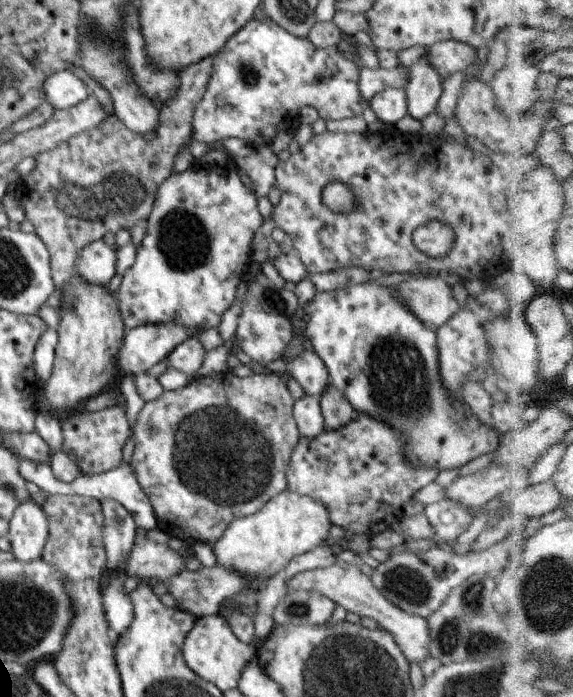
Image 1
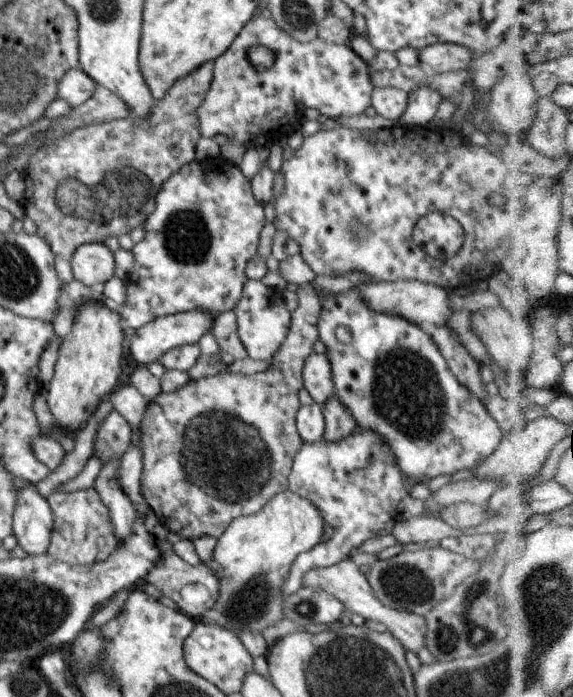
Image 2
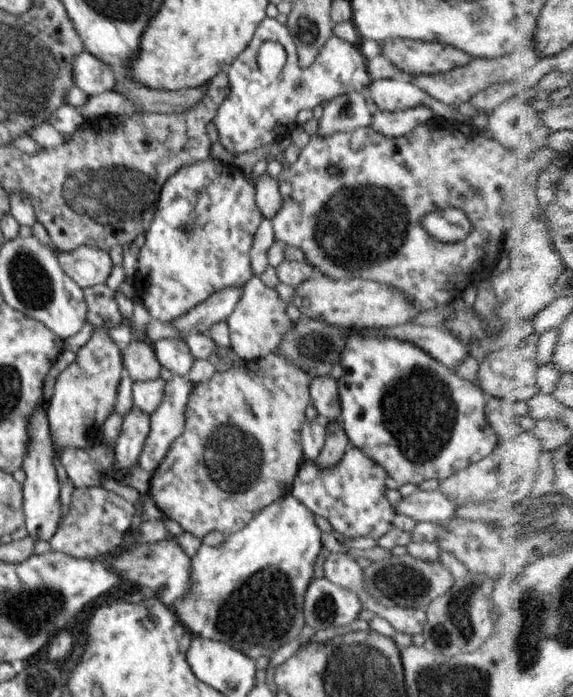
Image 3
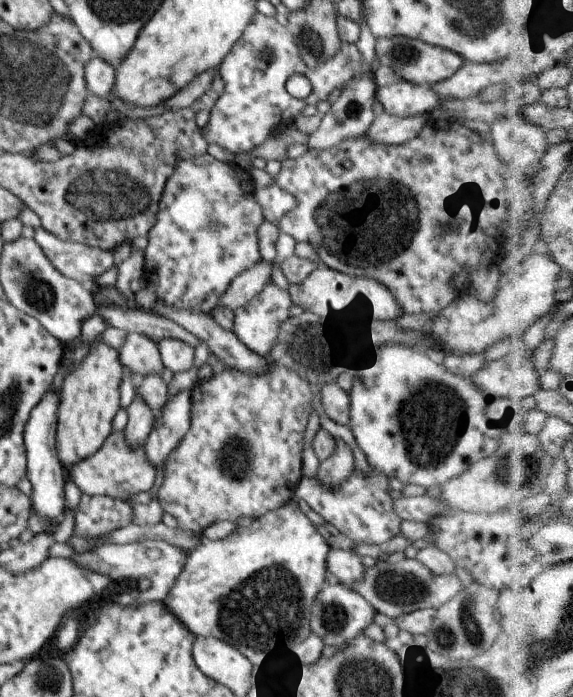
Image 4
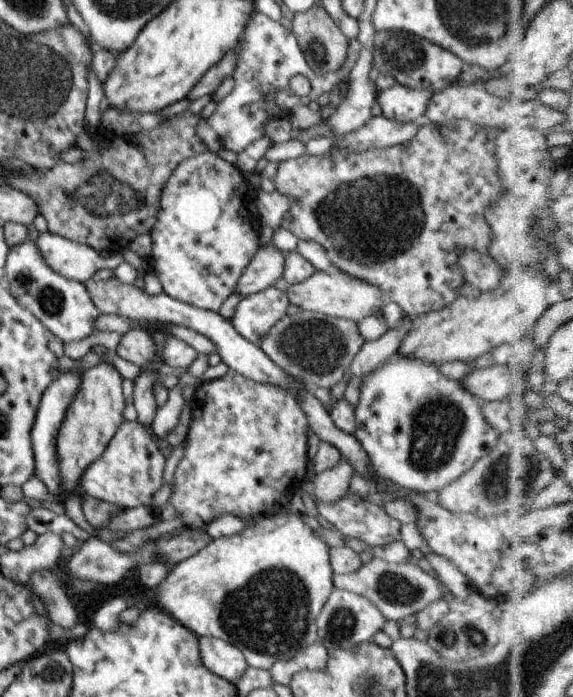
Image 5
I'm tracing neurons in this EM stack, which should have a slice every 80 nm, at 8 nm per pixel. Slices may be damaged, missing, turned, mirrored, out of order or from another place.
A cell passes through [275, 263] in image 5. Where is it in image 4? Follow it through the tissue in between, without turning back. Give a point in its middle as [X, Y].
[245, 287]

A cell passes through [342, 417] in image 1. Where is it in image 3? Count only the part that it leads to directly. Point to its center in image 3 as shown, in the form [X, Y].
[336, 439]

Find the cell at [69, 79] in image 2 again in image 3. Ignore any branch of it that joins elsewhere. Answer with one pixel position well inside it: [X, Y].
[93, 76]

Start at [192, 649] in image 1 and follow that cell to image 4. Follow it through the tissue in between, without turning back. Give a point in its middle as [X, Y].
[220, 661]

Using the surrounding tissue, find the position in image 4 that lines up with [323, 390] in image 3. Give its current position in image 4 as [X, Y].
[327, 389]

